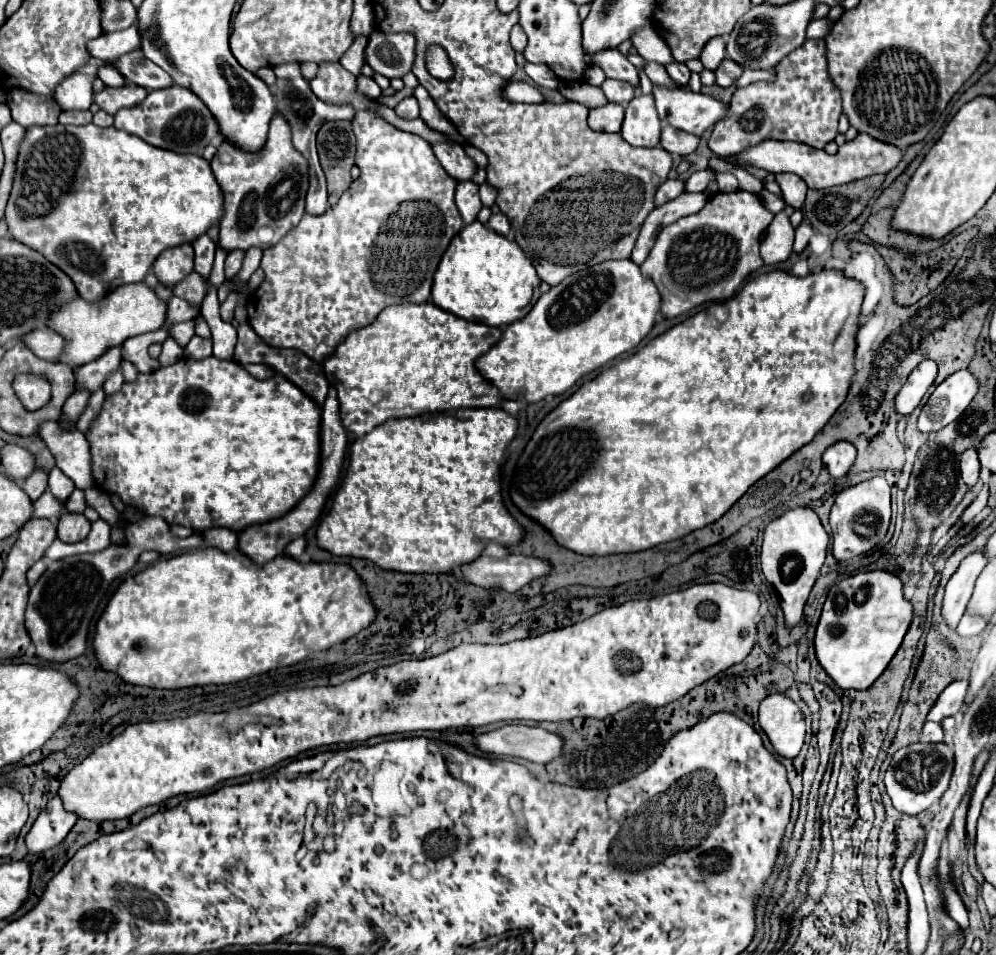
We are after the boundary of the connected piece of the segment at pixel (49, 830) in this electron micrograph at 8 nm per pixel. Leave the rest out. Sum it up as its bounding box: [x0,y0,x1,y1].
[25,798,77,854]

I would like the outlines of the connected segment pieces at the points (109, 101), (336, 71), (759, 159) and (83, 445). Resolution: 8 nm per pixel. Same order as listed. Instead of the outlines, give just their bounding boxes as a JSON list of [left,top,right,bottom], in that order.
[[93,82,149,114],[247,62,463,364],[737,132,903,188],[39,422,95,490]]

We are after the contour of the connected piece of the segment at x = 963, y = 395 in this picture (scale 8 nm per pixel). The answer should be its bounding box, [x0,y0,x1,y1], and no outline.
[919,370,977,434]

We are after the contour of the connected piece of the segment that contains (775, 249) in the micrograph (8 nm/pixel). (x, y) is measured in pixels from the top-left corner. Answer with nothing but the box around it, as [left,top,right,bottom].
[761,212,795,264]

